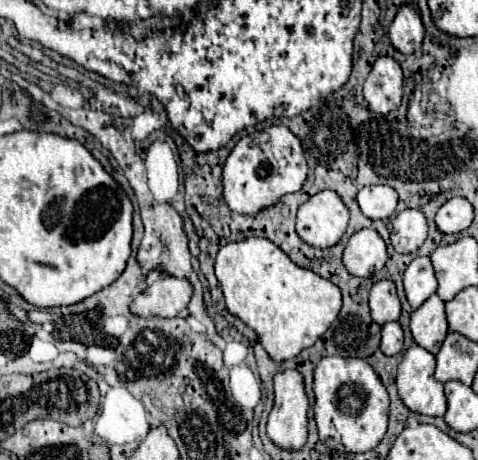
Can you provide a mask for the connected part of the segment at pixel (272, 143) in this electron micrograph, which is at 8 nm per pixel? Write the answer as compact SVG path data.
M272 126L250 136L242 136L222 172L222 198L234 214L258 214L262 208L278 204L284 194L298 192L306 180L306 158L300 140L286 126Z

